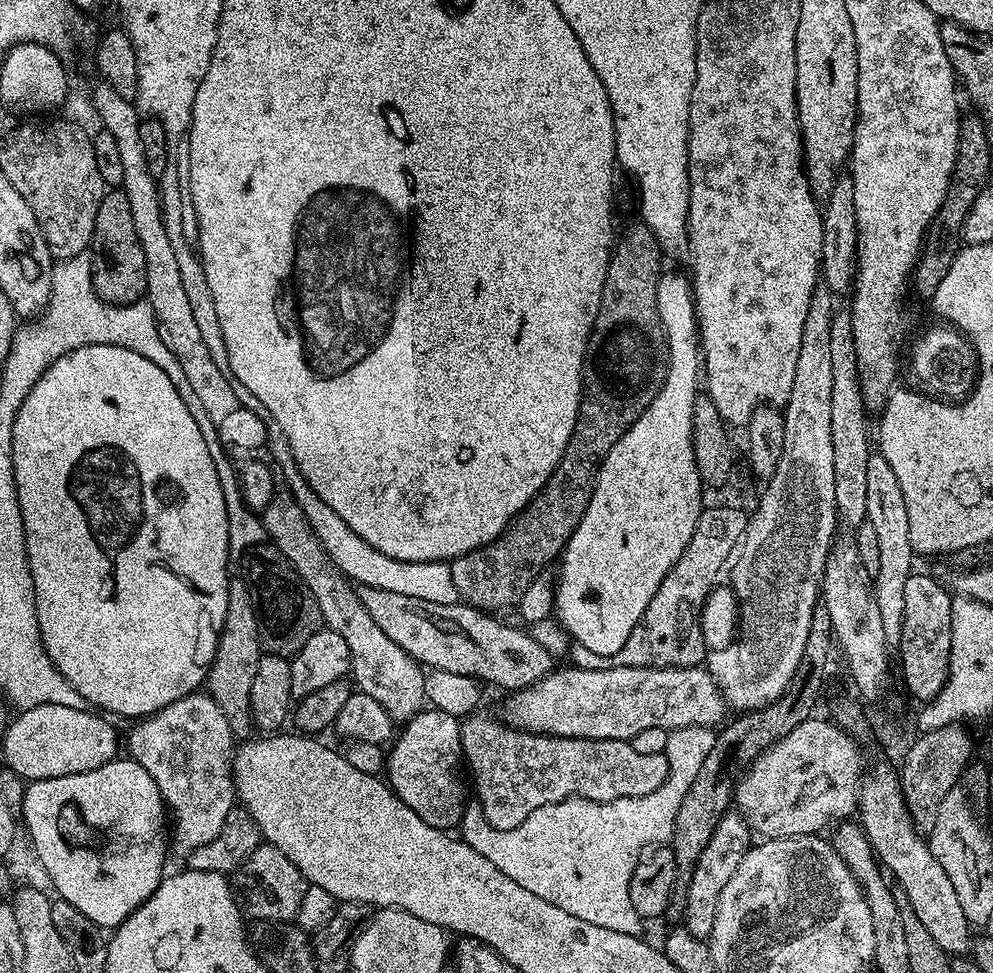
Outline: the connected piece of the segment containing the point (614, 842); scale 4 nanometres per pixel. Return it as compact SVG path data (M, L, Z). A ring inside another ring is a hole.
M669 731L664 751L668 777L662 786L658 786L658 790L641 796L618 798L605 804L579 798L563 800L534 810L534 814L530 814L526 822L514 826L514 830L498 830L485 820L479 807L465 807L462 838L474 846L482 858L490 858L502 874L514 878L518 886L530 890L530 894L538 894L538 898L546 898L546 902L554 902L554 906L567 908L574 918L582 918L582 922L594 922L594 926L606 926L606 930L640 936L646 924L638 910L634 910L634 902L630 902L630 878L634 874L634 866L640 861L640 854L645 848L671 841L682 799L686 798L686 790L694 786L694 778L698 778L698 770L702 770L702 762L706 762L706 754L710 754L715 741L715 736L711 740L676 740L674 733Z

